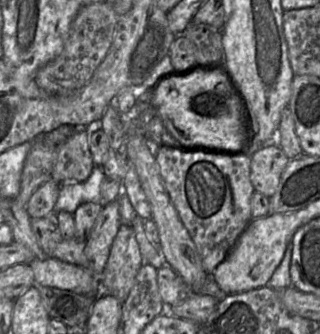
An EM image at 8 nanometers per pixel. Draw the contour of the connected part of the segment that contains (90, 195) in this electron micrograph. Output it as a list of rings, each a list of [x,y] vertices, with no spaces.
[[[94,166],[90,176],[83,182],[61,183],[54,212],[66,211],[74,214],[76,209],[86,202],[99,204],[101,201],[101,184],[105,174],[99,166]]]

